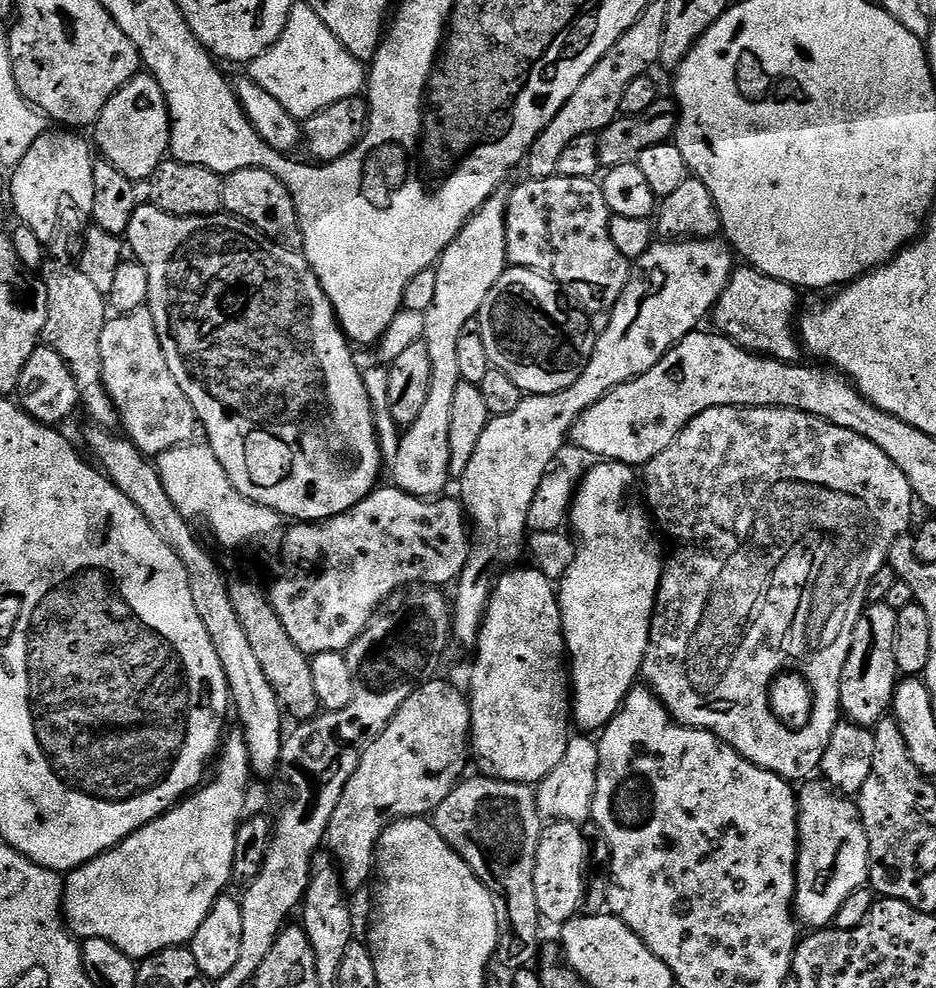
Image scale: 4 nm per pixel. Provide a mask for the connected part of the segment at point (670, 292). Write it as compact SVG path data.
M713 238L711 240L665 240L663 242L654 242L650 246L650 250L646 250L646 254L642 254L642 258L638 258L631 265L630 275L628 277L628 285L624 287L624 294L618 298L618 302L612 307L608 325L604 328L604 333L599 333L596 336L596 345L592 351L590 362L586 366L586 370L582 370L582 374L578 378L578 382L574 382L566 390L555 392L554 394L542 394L541 396L525 395L522 402L518 402L518 407L510 414L502 414L501 416L493 416L489 419L486 430L482 430L482 438L478 438L478 446L474 450L474 455L470 457L470 462L466 465L466 470L458 477L458 484L460 484L460 493L458 499L464 506L465 513L470 517L470 547L468 549L468 561L462 570L460 579L455 585L456 600L451 601L452 605L452 634L455 643L460 643L462 647L468 650L475 649L476 640L480 636L480 627L484 621L484 615L488 609L488 603L492 597L493 590L496 589L496 584L500 577L505 572L517 567L521 563L522 557L526 552L526 541L530 535L528 527L528 519L530 518L530 502L534 502L534 494L538 494L538 486L542 486L542 478L550 469L557 463L556 455L564 448L564 443L567 445L570 440L570 433L572 427L576 424L577 418L582 415L590 406L594 406L594 402L598 402L610 390L614 390L619 384L630 382L634 378L638 378L642 374L646 374L650 370L654 370L654 366L658 366L658 362L662 362L662 358L666 353L674 347L675 344L680 344L682 338L686 338L694 331L701 327L703 320L709 319L710 313L715 309L716 304L720 300L720 295L726 290L726 286L730 282L734 271L734 263L732 264L732 256L734 252L731 247L723 239Z

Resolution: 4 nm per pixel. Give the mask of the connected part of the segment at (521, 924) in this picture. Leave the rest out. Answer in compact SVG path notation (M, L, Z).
M479 774L473 776L473 780L461 779L455 790L446 798L446 802L438 806L438 810L432 813L430 819L438 834L442 834L445 842L464 859L466 866L470 866L470 870L488 887L496 900L496 913L500 919L498 960L506 967L512 968L511 970L524 970L531 965L528 964L531 960L533 963L537 959L542 948L542 917L538 910L538 898L534 898L534 862L542 831L540 807L536 805L535 791L529 785L495 780Z

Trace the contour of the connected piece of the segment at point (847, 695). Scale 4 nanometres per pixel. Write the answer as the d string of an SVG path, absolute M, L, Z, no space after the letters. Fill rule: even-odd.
M868 604L858 618L850 654L842 670L840 683L840 710L851 723L872 728L892 707L898 673L894 662L894 630L898 626L896 612L890 605Z

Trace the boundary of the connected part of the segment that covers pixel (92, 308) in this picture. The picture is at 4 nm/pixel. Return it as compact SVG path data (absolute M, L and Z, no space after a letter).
M75 263L52 264L49 268L48 266L49 264L42 272L42 279L48 295L48 313L46 314L46 326L42 337L43 343L54 349L58 354L62 354L62 358L70 366L70 370L78 382L83 411L88 411L88 416L92 419L91 423L109 430L115 429L118 424L116 405L108 397L102 378L102 346L100 343L102 342L104 325L110 319L110 308L106 303L105 293L100 292L98 286L94 286L94 282L90 282L90 278L86 278L86 274Z

